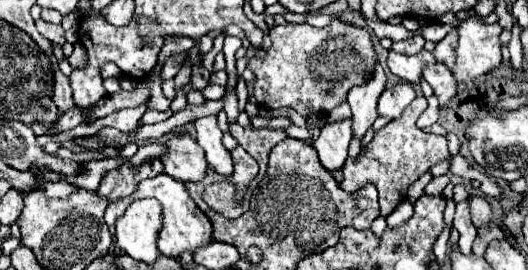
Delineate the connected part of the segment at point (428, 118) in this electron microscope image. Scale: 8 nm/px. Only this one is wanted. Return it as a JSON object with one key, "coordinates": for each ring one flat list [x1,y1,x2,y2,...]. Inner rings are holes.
{"coordinates":[[431,95,427,101,429,101,429,107,425,109,425,113,423,113,423,115,419,117,419,121,417,121,417,127,419,127,419,129,433,125,433,123,437,121,437,117,439,117,439,103,437,103,437,97]]}

